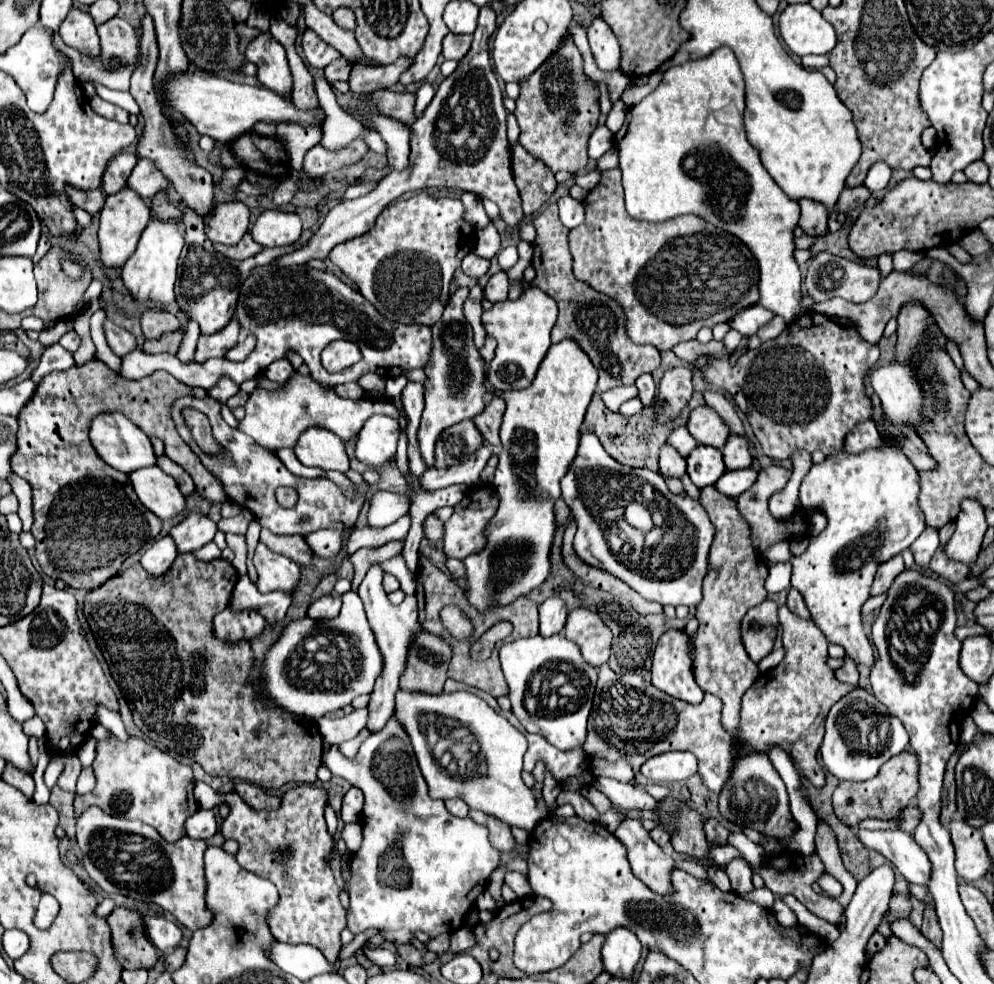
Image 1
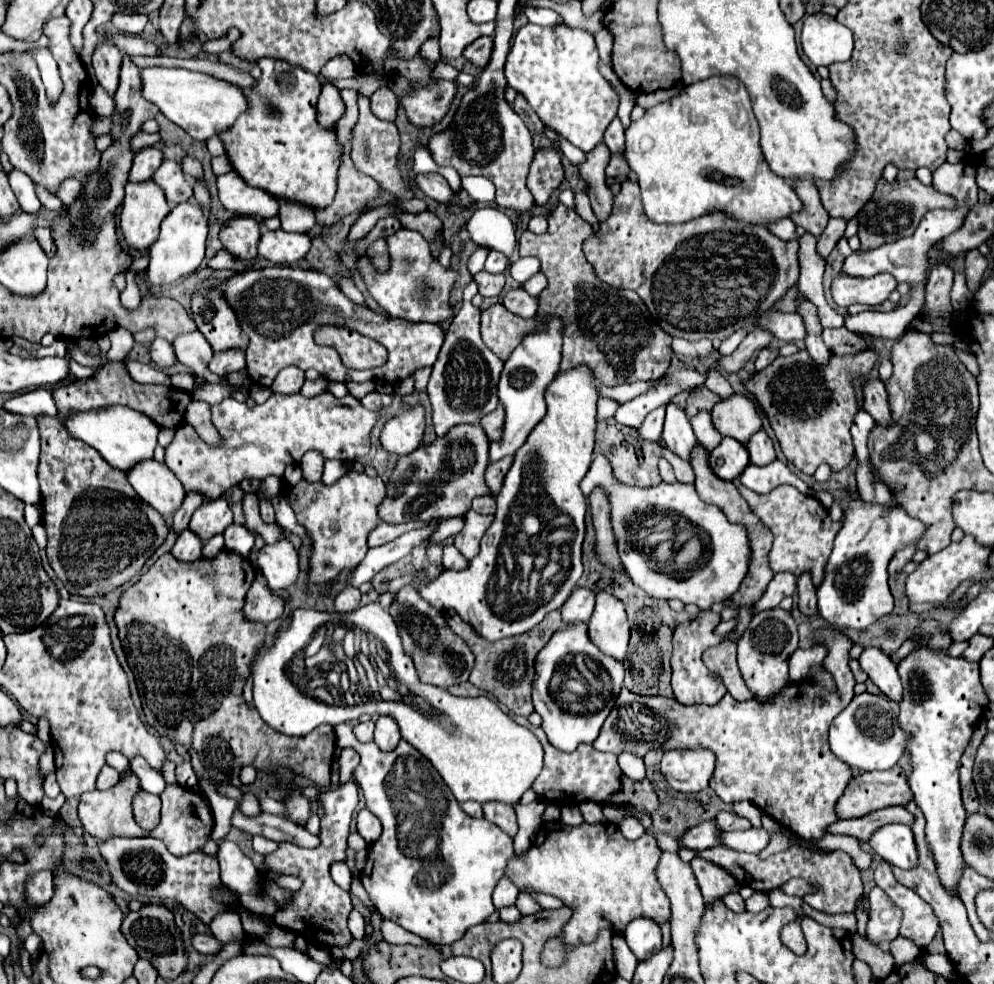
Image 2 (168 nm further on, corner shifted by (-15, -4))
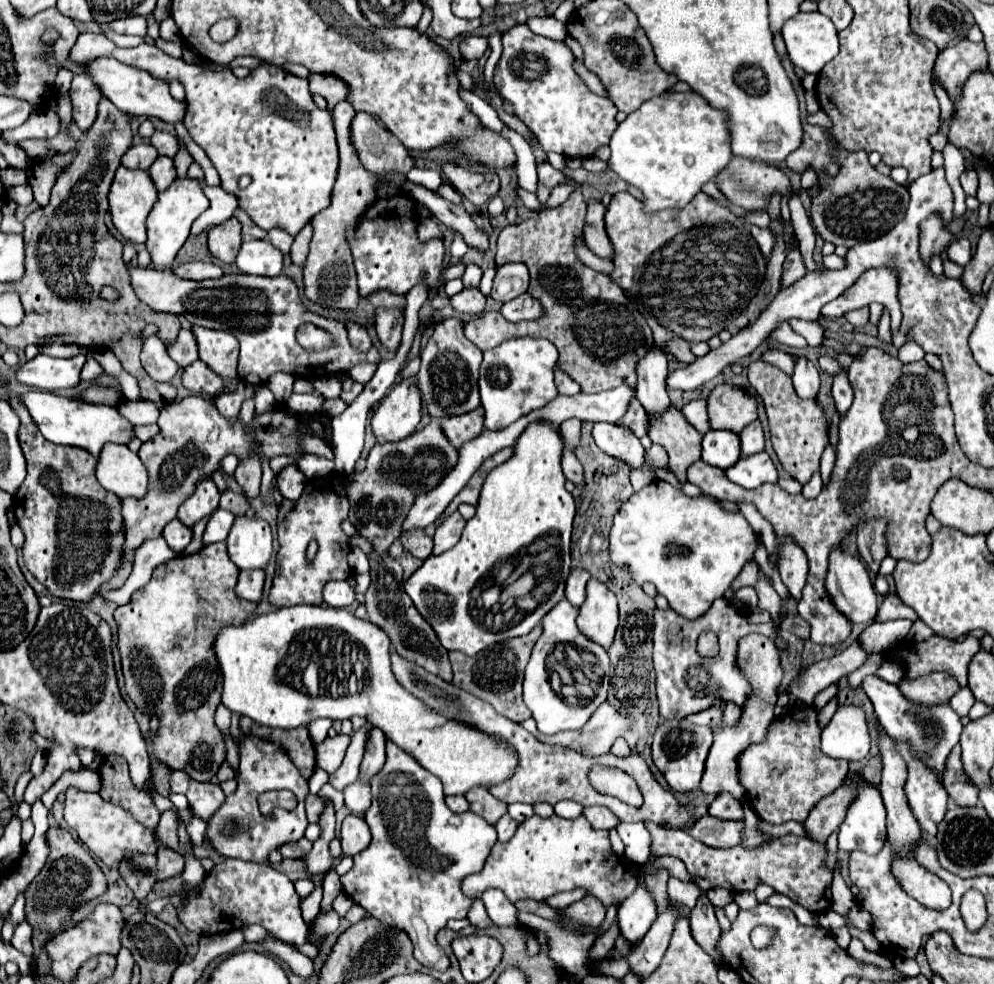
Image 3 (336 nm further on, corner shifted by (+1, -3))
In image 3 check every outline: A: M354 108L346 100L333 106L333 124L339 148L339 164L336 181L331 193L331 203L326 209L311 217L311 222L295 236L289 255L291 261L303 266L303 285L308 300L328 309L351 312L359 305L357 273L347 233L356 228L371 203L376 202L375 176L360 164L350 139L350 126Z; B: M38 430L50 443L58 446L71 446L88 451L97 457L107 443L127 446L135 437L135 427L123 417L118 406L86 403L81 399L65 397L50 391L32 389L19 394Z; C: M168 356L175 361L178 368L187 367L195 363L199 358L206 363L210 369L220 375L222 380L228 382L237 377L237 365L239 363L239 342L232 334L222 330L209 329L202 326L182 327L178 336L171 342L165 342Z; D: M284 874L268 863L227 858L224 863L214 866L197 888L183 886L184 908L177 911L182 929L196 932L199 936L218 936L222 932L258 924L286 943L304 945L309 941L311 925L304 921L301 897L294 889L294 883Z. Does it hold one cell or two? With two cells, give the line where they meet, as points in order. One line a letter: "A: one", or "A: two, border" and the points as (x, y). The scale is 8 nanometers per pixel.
A: two, border (311, 222), (312, 235), (308, 243), (308, 254), (303, 265)
B: one
C: two, border (191, 329), (196, 343), (199, 357)
D: one

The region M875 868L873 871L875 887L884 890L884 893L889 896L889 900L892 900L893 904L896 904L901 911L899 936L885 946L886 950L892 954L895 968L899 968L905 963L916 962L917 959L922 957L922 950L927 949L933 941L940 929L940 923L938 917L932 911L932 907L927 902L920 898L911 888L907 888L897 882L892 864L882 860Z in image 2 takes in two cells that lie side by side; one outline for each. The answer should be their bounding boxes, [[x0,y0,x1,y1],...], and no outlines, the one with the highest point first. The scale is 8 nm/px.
[[875,860,940,950],[885,935,922,968]]

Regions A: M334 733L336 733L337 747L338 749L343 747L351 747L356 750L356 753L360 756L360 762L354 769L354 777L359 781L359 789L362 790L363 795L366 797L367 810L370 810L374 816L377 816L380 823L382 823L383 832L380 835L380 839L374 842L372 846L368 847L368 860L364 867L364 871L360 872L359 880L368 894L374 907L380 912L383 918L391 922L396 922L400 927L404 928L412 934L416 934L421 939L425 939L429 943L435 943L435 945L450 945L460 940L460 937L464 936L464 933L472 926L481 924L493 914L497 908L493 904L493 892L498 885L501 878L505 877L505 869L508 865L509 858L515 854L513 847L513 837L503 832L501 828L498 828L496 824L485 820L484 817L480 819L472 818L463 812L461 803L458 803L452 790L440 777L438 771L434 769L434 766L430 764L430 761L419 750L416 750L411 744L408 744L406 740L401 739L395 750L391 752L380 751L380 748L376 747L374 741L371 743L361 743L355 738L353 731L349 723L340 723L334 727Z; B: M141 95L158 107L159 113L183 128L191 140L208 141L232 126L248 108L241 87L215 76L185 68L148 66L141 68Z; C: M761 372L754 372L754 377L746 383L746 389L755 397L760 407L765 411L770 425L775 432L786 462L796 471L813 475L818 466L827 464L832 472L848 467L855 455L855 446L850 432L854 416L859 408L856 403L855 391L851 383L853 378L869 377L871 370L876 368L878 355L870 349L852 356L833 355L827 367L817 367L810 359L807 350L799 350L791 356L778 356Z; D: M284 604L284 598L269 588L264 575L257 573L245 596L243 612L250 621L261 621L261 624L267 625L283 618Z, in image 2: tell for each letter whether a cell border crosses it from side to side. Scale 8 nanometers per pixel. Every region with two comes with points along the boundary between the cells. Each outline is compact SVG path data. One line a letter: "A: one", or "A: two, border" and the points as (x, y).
A: one
B: one
C: one
D: one

